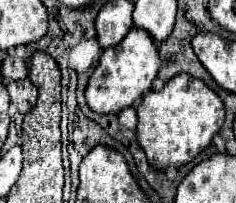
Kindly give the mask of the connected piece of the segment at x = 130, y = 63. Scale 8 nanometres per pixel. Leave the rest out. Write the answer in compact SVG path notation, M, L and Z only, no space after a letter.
M130 28L126 38L118 46L110 46L102 52L96 70L86 86L86 104L98 114L118 114L120 110L134 106L152 88L152 80L160 70L160 56L154 40L140 28Z

